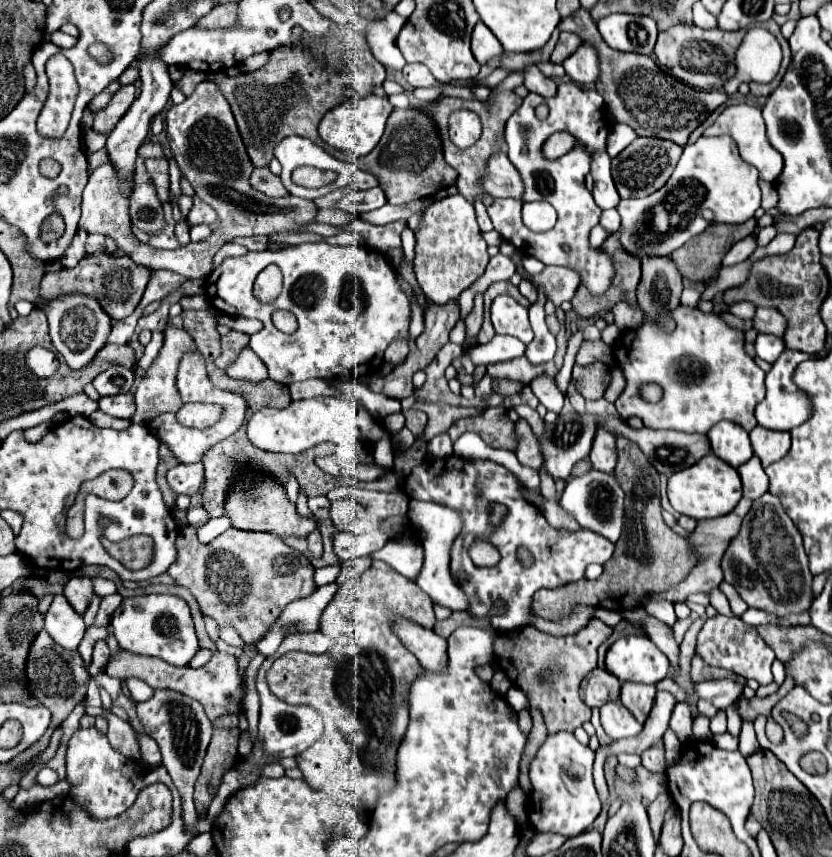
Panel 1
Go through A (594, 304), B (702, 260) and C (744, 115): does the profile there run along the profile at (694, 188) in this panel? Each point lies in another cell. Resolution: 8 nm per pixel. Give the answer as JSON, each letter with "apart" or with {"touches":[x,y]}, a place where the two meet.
{"A":{"touches":[625,248]},"B":{"touches":[688,240]},"C":{"touches":[738,151]}}

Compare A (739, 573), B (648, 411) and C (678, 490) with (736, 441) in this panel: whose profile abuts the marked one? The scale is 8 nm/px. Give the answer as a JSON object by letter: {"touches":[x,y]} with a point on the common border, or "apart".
{"A":"apart","B":{"touches":[728,420]},"C":{"touches":[723,460]}}

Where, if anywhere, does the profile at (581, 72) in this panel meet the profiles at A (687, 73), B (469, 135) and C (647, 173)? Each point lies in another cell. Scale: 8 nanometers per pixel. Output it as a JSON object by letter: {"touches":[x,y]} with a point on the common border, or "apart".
{"A":"apart","B":"apart","C":"apart"}

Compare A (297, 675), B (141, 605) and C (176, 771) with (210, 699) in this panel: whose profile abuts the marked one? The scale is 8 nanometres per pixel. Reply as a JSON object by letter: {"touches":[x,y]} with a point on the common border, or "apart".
{"A":"apart","B":{"touches":[155,657]},"C":{"touches":[187,696]}}

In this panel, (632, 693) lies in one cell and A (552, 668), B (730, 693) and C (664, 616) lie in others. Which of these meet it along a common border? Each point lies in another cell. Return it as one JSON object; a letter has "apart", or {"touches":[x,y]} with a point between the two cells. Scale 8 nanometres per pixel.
{"A":"apart","B":"apart","C":"apart"}

